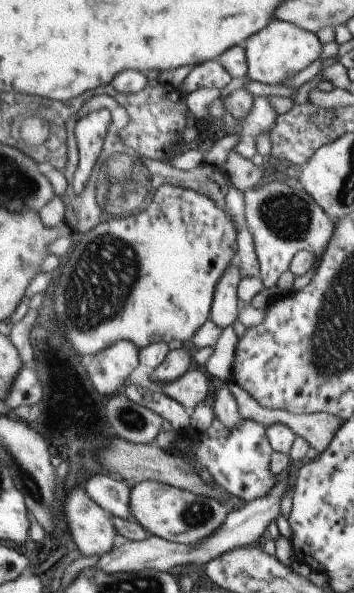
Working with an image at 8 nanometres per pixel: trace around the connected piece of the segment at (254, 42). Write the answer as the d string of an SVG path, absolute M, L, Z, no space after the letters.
M274 21L246 39L242 47L247 62L248 77L266 85L277 85L299 74L318 59L323 44L314 32L289 22Z

